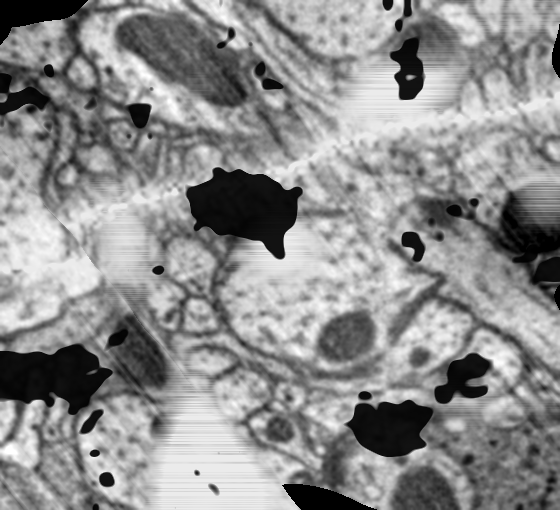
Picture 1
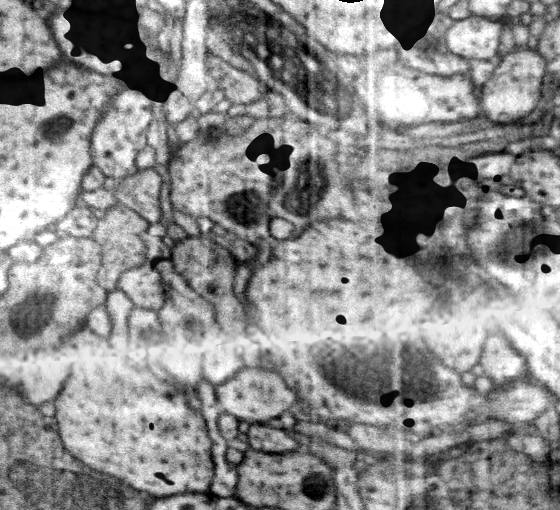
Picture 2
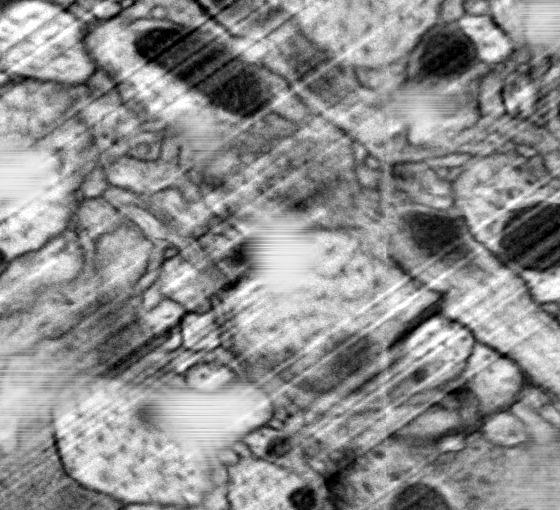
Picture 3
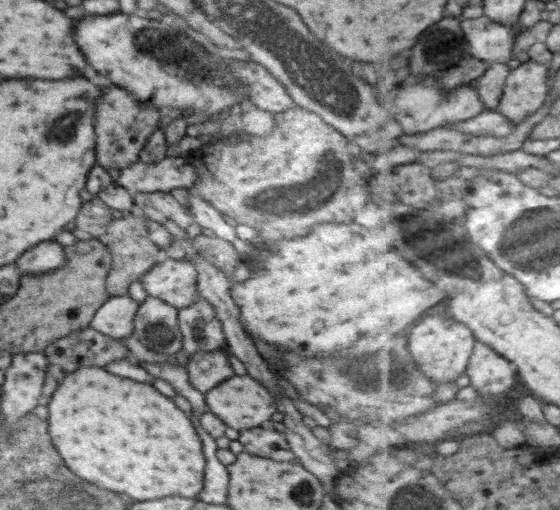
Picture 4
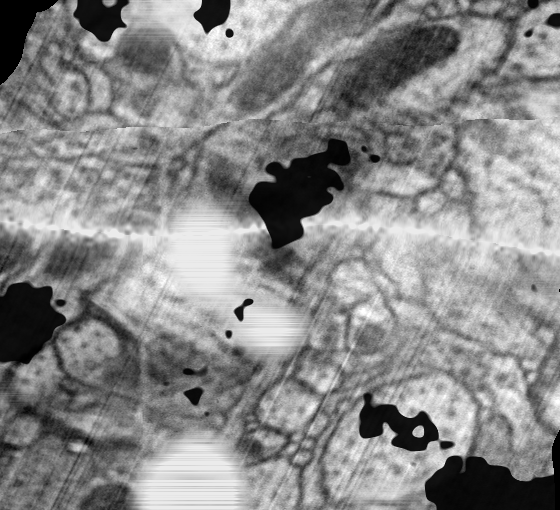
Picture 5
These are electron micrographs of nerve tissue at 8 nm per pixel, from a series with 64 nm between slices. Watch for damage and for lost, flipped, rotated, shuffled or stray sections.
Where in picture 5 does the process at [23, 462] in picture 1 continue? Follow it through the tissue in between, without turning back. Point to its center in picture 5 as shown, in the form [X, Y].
[513, 399]

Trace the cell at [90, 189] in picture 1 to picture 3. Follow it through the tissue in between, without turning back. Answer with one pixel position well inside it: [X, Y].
[155, 229]

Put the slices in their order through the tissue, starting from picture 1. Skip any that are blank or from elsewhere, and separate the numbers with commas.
1, 3, 5, 4, 2

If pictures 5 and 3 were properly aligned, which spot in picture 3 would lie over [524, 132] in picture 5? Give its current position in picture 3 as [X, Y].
[25, 129]

